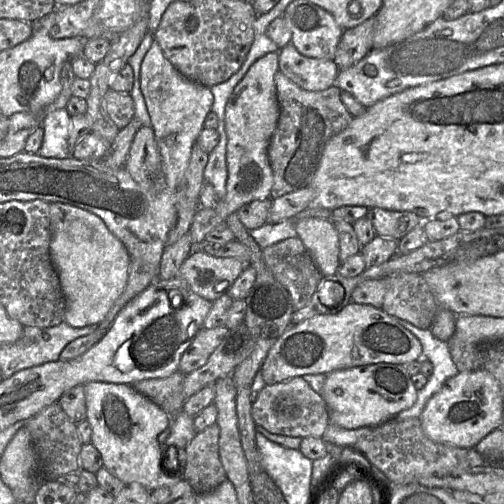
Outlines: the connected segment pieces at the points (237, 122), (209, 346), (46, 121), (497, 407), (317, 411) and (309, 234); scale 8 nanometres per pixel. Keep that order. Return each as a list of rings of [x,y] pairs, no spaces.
[[[279,52],[268,53],[255,61],[242,80],[235,86],[225,109],[227,133],[226,196],[214,208],[199,208],[189,229],[192,244],[201,244],[216,226],[225,222],[232,213],[255,200],[270,197],[274,175],[268,148],[276,130],[280,105],[277,98],[275,75],[279,72]]]
[[[225,325],[216,328],[202,328],[182,354],[179,371],[185,375],[202,367],[228,331]]]
[[[65,108],[47,111],[42,117],[43,142],[37,154],[45,158],[68,158],[71,115]]]
[[[485,370],[458,372],[448,379],[426,403],[419,421],[424,434],[432,441],[458,448],[473,448],[484,437],[499,429],[503,419],[503,399],[499,382]]]
[[[303,377],[265,385],[251,404],[254,422],[267,431],[289,437],[322,438],[329,425],[329,412],[321,395],[312,390]]]
[[[299,218],[296,222],[296,232],[320,273],[324,277],[335,275],[340,262],[339,237],[334,223],[328,219]]]

